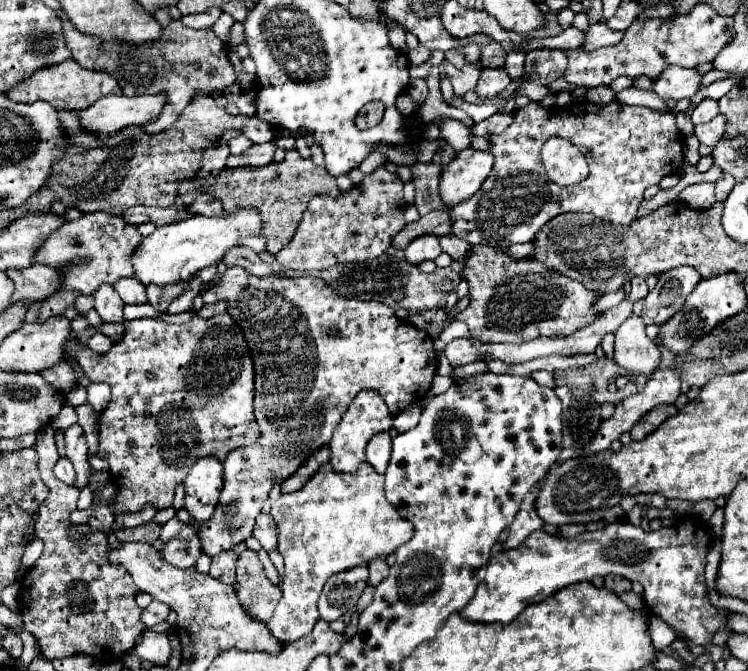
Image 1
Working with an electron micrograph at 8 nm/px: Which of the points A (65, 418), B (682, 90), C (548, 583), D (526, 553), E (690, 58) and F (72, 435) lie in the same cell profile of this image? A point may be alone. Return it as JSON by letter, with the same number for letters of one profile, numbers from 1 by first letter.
{"A":1,"B":2,"C":3,"D":3,"E":4,"F":5}

